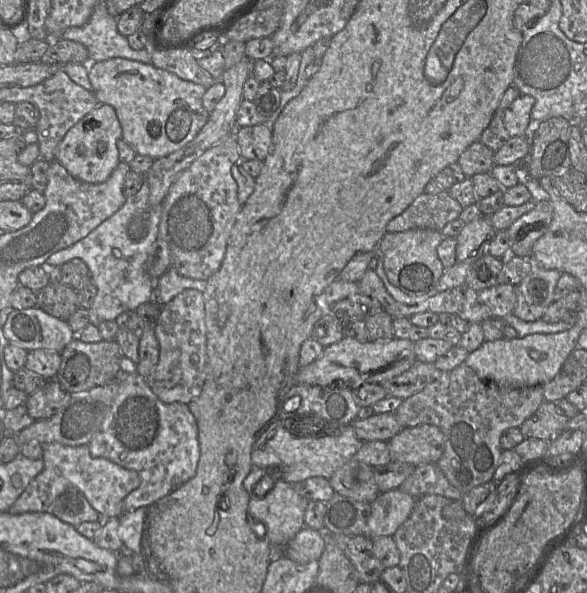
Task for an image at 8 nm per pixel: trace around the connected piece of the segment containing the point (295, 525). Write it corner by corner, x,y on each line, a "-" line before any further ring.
284,479
276,481
264,497
250,497
248,513
256,520
250,523
251,529
272,545
273,558
285,555
285,546
305,526
304,516
308,502
295,490
294,484

